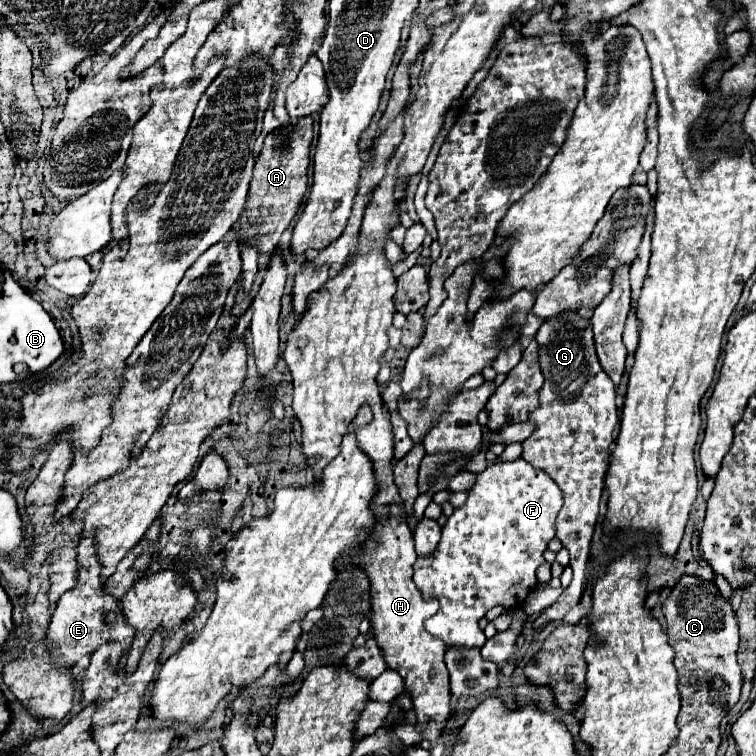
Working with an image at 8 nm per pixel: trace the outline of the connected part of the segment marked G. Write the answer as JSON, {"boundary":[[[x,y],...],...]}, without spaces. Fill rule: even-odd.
{"boundary":[[[562,310],[550,318],[544,320],[540,330],[536,332],[536,342],[540,346],[540,366],[544,374],[544,388],[540,392],[540,406],[530,414],[530,420],[536,424],[536,432],[522,442],[524,452],[522,458],[530,462],[534,468],[544,470],[562,490],[564,494],[564,506],[556,520],[556,538],[562,542],[562,546],[570,552],[570,568],[574,570],[574,578],[568,588],[564,588],[562,596],[546,608],[536,622],[546,624],[554,620],[562,620],[564,614],[574,608],[584,590],[586,582],[586,570],[588,570],[588,550],[590,540],[594,534],[594,526],[598,520],[598,506],[600,496],[604,488],[604,474],[608,470],[608,458],[610,458],[610,444],[612,434],[618,424],[618,408],[616,408],[616,388],[608,376],[604,376],[604,370],[600,368],[600,362],[596,360],[596,348],[594,348],[594,334],[590,320],[582,318],[576,310]]]}

